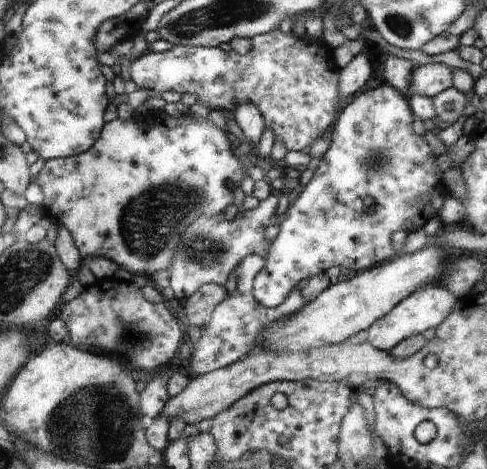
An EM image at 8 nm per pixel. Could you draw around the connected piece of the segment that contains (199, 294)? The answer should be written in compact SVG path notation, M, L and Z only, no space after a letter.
M210 283L202 285L192 296L189 296L184 302L184 312L188 317L192 327L204 328L209 323L214 309L224 299L227 299L228 293L225 287Z

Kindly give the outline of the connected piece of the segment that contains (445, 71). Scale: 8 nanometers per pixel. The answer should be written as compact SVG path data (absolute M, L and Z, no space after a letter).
M445 63L417 65L412 73L411 94L434 98L453 86L453 70Z

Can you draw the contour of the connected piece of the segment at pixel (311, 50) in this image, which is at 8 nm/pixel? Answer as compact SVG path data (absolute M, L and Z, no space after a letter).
M274 29L266 34L251 38L252 48L248 54L239 55L237 52L226 52L219 47L196 47L190 45L174 45L172 49L163 53L146 53L131 63L131 79L140 89L149 89L155 94L166 90L180 92L180 94L196 94L197 102L206 105L210 110L220 112L226 120L235 114L240 103L252 103L258 107L265 122L281 140L287 150L304 152L317 140L326 136L332 130L339 112L351 101L353 96L339 95L339 72L333 57L333 48L323 41L314 40L309 36L296 38L294 34L284 33Z

